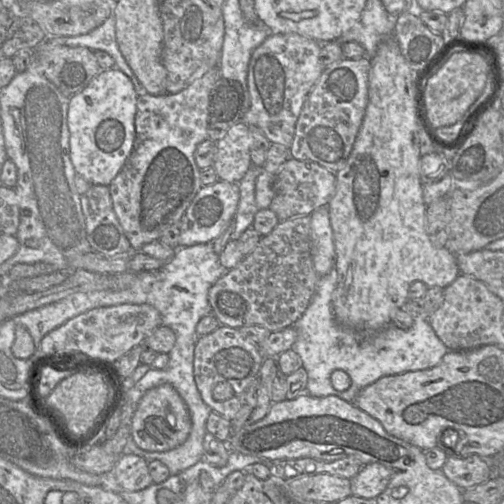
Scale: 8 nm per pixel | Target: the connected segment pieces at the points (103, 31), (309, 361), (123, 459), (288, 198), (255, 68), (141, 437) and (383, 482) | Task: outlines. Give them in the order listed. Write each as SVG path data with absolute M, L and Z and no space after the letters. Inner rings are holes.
M110 15L102 25L87 34L79 36L47 37L45 42L69 47L86 47L92 51L102 50L107 52L115 60L116 68L131 79L136 94L138 96L148 94L126 62L118 47L114 15Z
M334 266L329 274L319 278L308 308L293 325L297 332L297 340L292 349L300 356L307 372L307 393L311 396L334 395L347 402L354 402L363 388L378 379L432 368L439 364L449 351L432 328L429 317L415 317L409 329L388 325L377 332L364 334L340 325L333 312L332 296L335 287ZM337 369L350 376L351 386L346 391L338 391L332 385L331 375Z
M122 454L106 476L105 487L114 491L140 491L153 484L148 461L133 454Z
M288 158L274 175L274 196L269 206L279 222L297 216L308 216L320 207L327 207L335 194L336 173L313 161Z
M270 34L252 53L248 71L249 108L242 122L250 128L259 128L271 144L291 147L295 126L310 91L321 76L325 67L320 58L322 44L299 34Z
M162 384L148 390L138 402L131 421L131 437L134 443L148 452L165 452L177 448L187 440L190 431L189 409L170 384Z
M382 464L363 465L356 476L350 479L353 496L375 499L384 492L390 482L391 471Z

